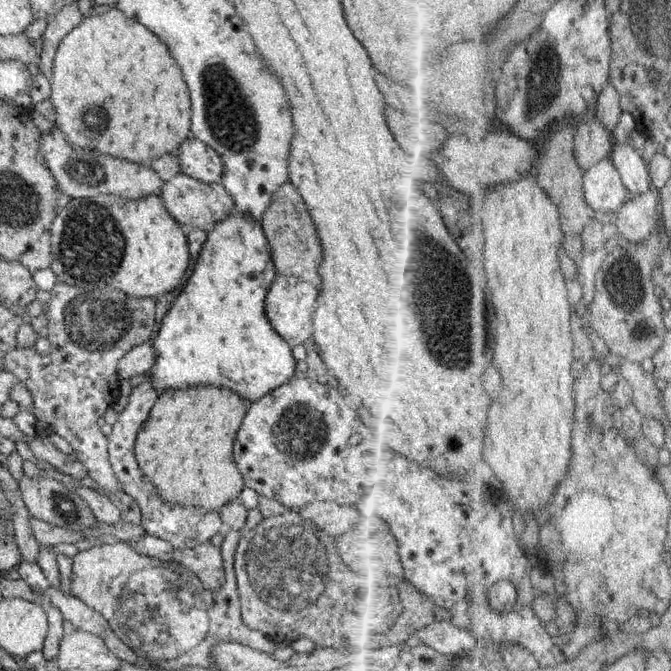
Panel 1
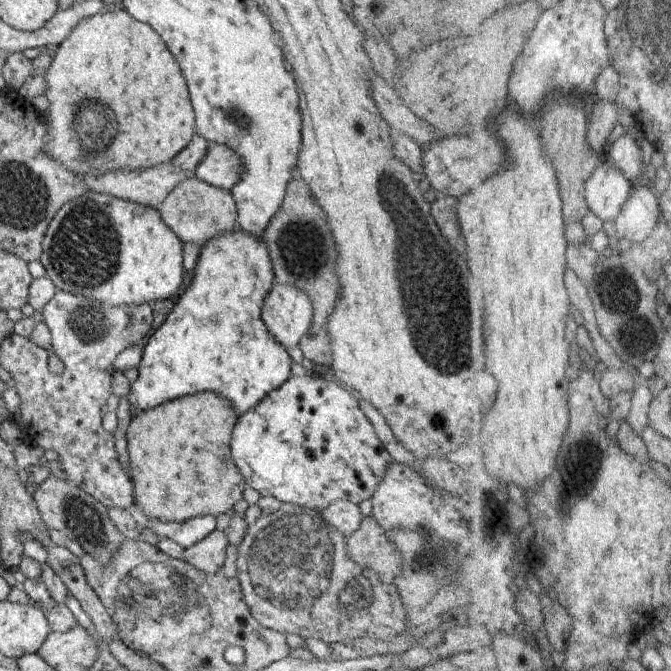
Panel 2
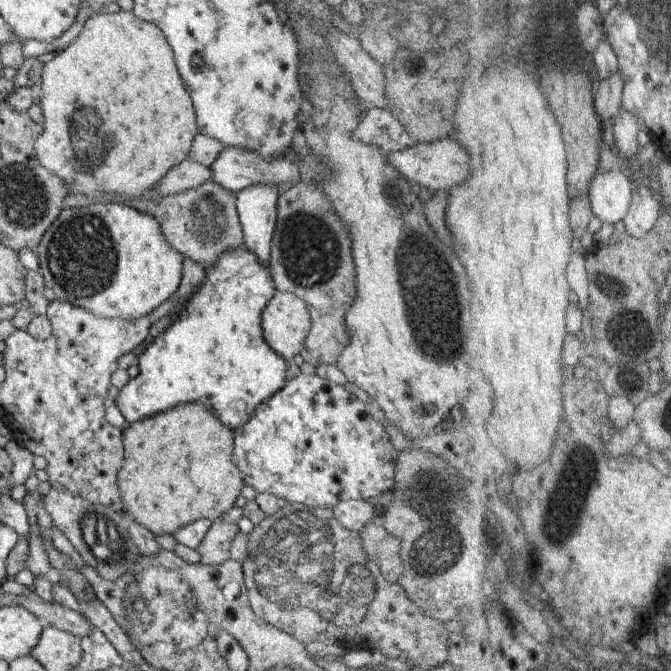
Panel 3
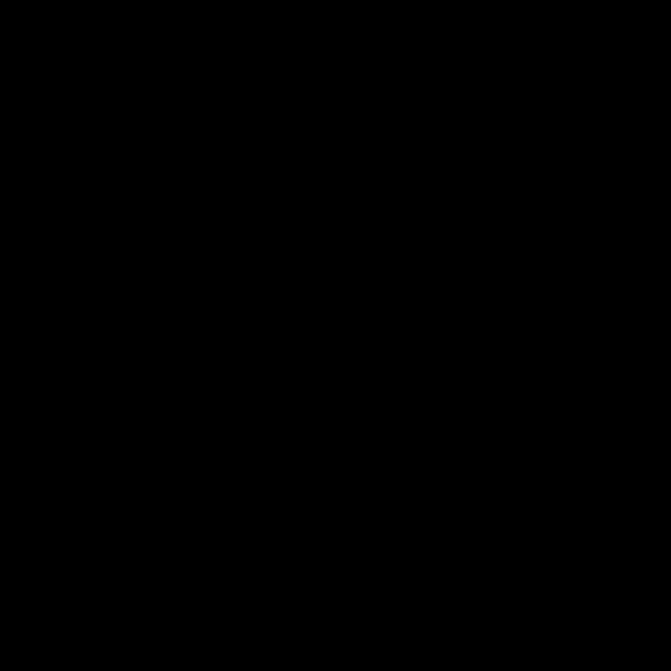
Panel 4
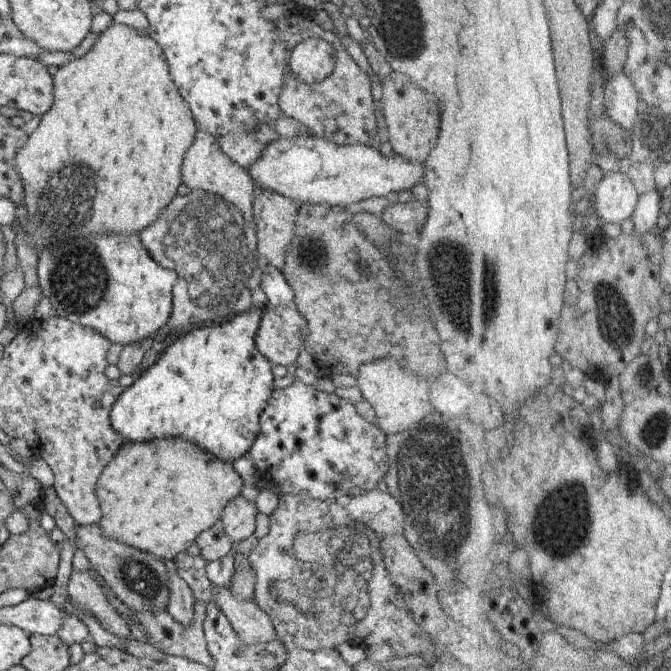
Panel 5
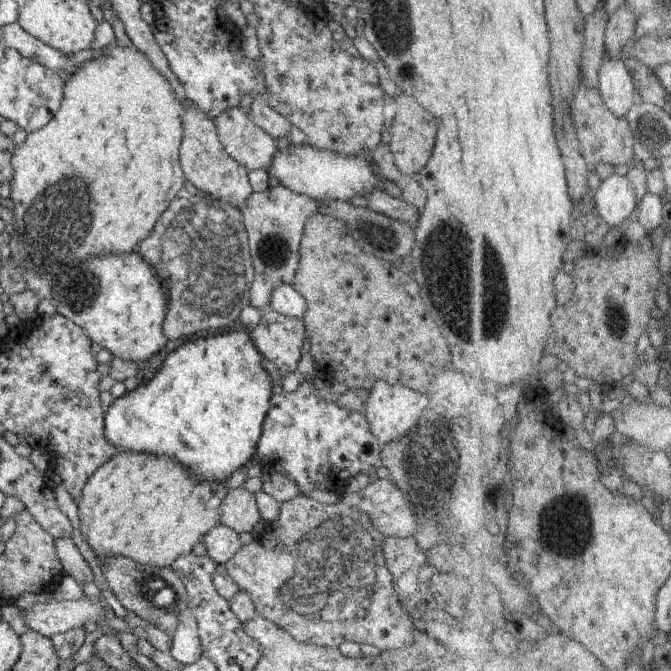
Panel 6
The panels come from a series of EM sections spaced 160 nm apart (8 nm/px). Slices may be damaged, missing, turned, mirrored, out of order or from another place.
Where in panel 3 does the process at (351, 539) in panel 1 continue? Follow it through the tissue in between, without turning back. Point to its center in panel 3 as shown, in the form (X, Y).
(382, 549)

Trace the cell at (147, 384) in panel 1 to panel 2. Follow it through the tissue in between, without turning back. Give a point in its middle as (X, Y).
(186, 534)

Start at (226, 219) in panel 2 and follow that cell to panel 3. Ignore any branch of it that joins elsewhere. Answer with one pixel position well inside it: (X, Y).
(201, 224)

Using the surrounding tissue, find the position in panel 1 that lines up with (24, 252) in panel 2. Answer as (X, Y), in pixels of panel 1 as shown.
(24, 256)

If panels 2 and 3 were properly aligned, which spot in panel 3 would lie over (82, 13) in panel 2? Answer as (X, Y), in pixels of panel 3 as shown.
(82, 13)

